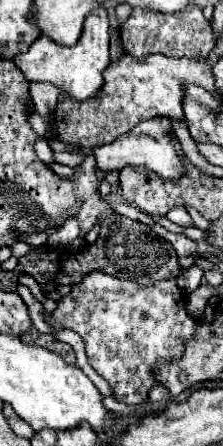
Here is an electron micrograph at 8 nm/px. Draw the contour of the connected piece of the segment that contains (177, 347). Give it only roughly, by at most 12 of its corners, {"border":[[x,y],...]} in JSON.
{"border":[[90,272],[44,320],[142,404],[196,336],[176,278]]}

